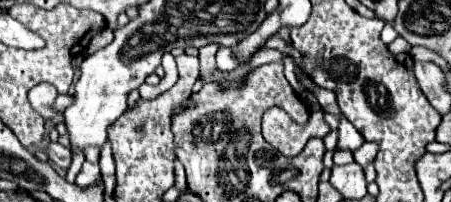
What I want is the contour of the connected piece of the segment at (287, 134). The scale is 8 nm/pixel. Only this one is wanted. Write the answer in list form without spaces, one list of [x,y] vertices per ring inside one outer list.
[[[272,107],[262,117],[262,135],[264,139],[276,147],[284,157],[296,157],[302,153],[306,143],[312,137],[326,137],[330,133],[328,123],[324,121],[324,111],[314,111],[306,125],[298,125],[290,115]]]

